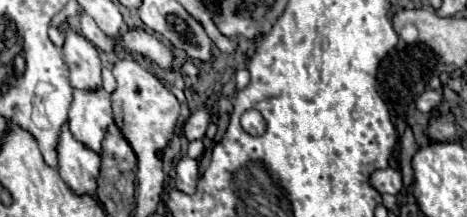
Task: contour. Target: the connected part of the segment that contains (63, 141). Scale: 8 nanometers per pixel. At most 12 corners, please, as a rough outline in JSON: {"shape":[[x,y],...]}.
{"shape":[[61,127],[57,169],[75,193],[95,197],[99,153]]}

